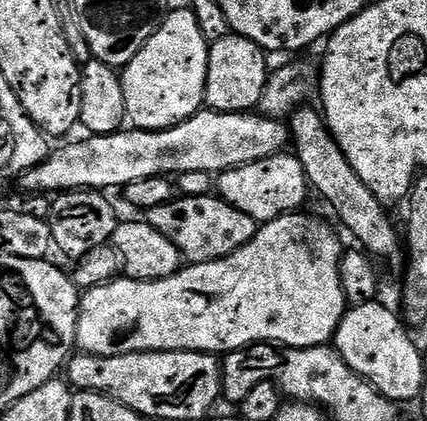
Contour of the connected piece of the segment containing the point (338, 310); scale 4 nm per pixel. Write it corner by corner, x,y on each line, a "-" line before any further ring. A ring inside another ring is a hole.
293,213
291,215
279,215
274,221
263,224
257,230
256,236
242,249
222,257
218,261
209,263
193,263
185,266
176,274
165,279
154,281
142,281
141,279
129,279
117,277
110,283
104,283
83,292
80,296
80,312
78,313
78,325
76,326
76,347
85,355
97,355
98,357
114,357
122,353
138,353
139,351
206,351
209,353
227,353
229,351
241,351
252,343
275,343
285,347
323,347
331,344
336,337
336,331
344,320
344,312
350,306
350,300
344,296
346,280
340,275
340,260
342,258
342,246
336,236
337,228
315,219
305,213

